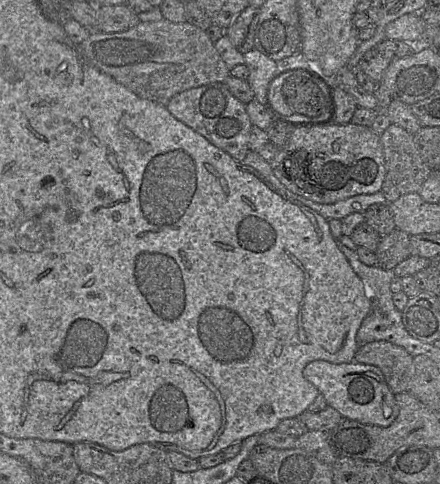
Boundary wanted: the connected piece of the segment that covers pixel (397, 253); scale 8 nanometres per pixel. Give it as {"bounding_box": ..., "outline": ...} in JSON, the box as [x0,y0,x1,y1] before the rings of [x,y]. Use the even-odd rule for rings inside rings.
{"bounding_box":[376,228,411,270],"outline":[[[395,228],[390,234],[381,236],[376,251],[377,266],[393,270],[411,256],[411,239],[406,232]]]}

